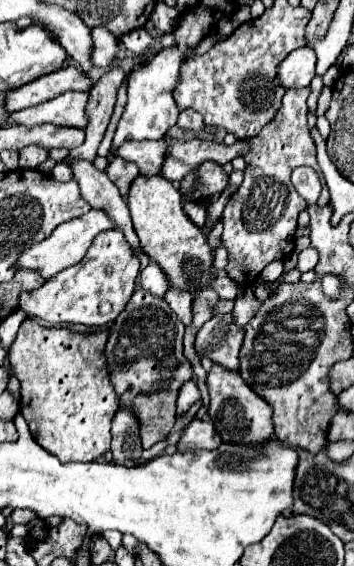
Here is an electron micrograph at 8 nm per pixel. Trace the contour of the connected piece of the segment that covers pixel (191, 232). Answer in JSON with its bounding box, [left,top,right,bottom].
[128,174,212,294]

